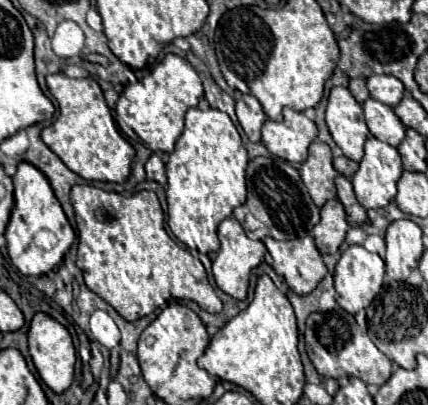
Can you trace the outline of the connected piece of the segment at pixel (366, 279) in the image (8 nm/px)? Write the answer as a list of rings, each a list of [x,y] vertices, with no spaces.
[[[351,245],[335,265],[337,303],[351,315],[367,309],[381,291],[385,261],[361,245]]]

